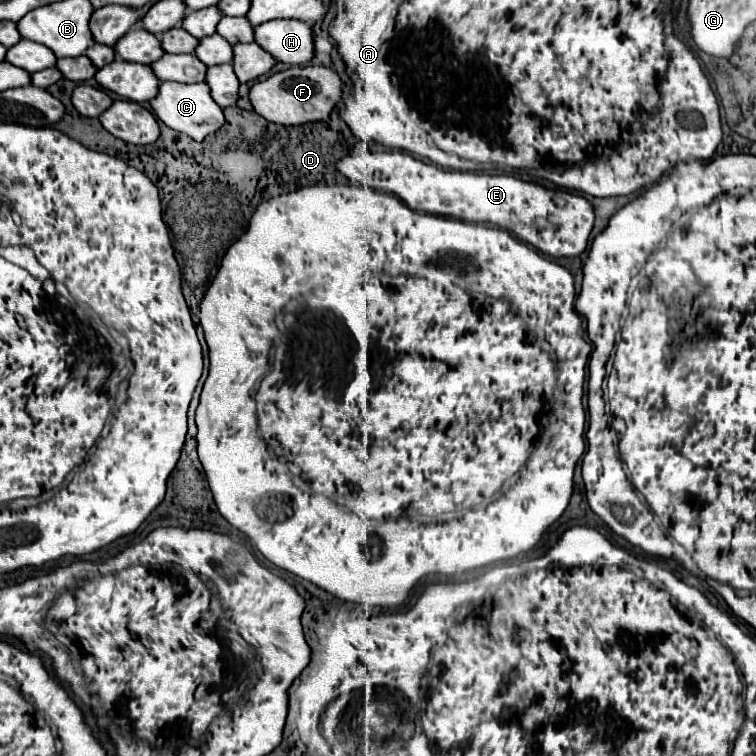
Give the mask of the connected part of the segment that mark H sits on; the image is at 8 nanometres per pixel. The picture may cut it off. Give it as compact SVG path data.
M274 19L254 27L254 41L276 61L302 65L314 57L312 25L298 19Z

